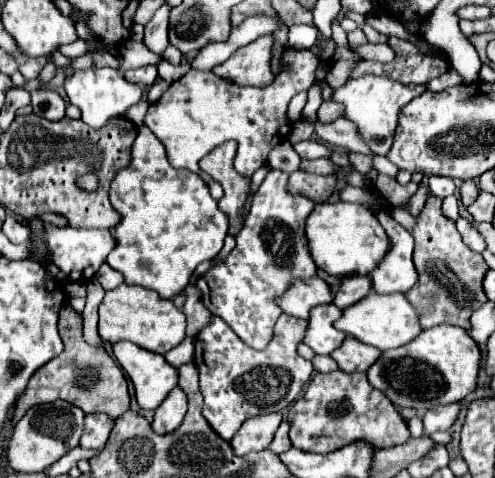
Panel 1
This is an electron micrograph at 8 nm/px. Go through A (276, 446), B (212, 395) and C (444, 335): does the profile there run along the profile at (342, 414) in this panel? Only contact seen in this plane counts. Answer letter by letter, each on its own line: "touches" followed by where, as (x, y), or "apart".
A: touches (288, 433)
B: touches (300, 394)
C: touches (378, 389)

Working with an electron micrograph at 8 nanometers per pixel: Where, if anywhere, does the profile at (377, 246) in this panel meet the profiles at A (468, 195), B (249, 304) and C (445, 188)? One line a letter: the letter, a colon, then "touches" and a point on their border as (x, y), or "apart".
A: apart
B: touches (306, 240)
C: apart

